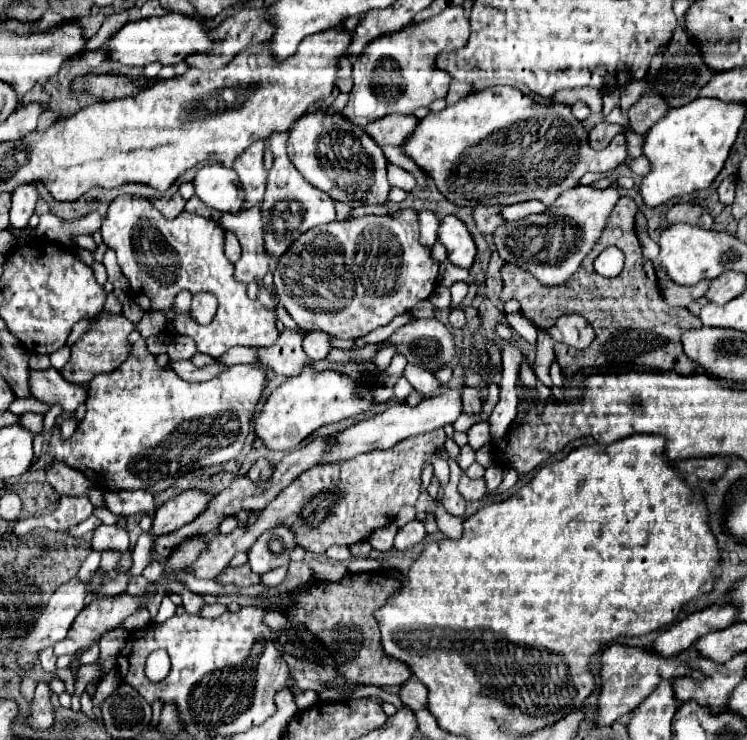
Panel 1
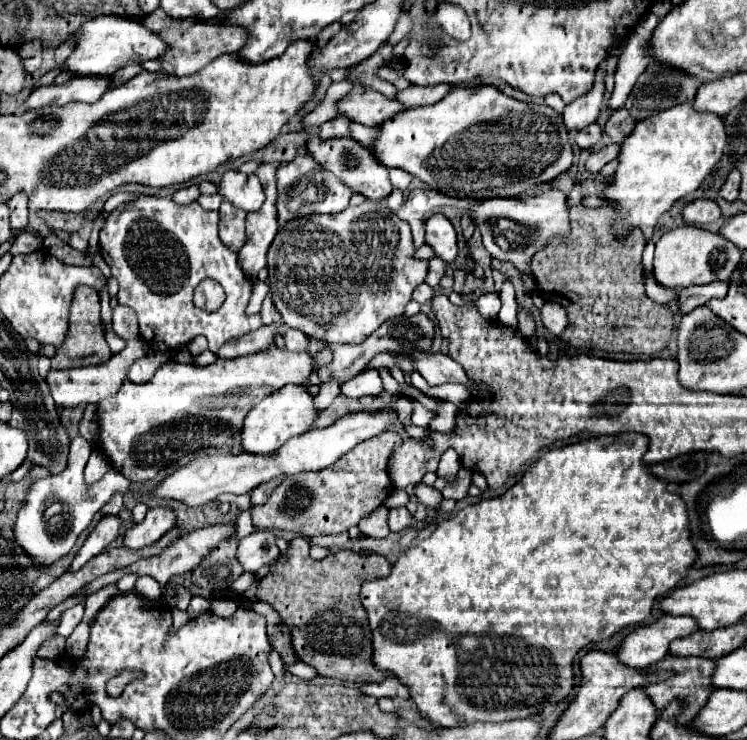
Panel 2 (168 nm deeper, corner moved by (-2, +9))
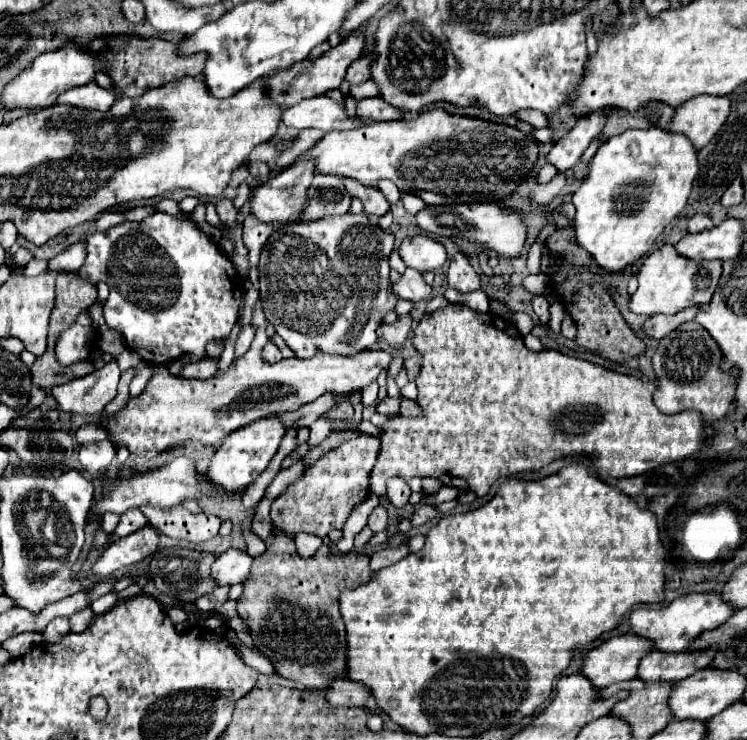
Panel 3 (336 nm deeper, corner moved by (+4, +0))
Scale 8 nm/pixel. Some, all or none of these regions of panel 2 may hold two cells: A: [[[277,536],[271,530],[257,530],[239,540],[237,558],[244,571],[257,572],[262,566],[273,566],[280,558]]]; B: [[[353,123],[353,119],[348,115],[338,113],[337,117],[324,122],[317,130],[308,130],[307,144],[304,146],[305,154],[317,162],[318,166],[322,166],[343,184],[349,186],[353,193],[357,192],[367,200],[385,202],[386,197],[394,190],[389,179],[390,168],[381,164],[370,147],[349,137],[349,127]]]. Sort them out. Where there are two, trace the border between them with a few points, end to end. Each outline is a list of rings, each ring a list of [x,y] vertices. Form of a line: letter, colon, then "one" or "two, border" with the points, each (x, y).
A: one
B: two, border (317, 130), (316, 132), (322, 138), (348, 135)

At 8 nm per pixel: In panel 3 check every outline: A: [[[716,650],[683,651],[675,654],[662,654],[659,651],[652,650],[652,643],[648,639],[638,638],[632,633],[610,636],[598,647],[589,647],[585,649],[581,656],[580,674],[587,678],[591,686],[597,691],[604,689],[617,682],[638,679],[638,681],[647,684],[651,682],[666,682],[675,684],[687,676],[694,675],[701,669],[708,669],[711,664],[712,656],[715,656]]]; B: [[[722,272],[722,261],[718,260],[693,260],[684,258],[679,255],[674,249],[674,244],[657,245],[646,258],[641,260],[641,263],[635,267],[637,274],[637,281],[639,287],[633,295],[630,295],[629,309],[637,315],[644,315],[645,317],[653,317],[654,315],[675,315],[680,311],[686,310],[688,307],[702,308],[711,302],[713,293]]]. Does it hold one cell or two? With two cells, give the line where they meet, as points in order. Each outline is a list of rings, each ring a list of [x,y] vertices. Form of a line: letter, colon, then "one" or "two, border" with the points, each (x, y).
A: two, border (651, 650), (638, 661), (635, 668), (636, 678)
B: one

